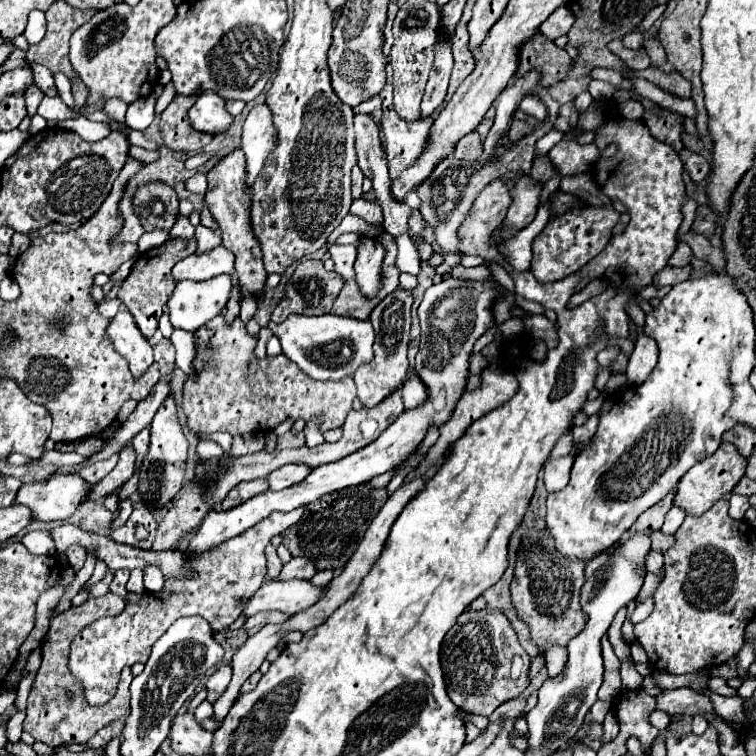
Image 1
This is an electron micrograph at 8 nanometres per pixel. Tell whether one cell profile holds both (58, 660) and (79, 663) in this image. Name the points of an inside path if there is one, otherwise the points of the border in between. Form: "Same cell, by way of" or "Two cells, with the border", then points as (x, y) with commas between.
Two cells, with the border (77, 635), (71, 644), (71, 650), (69, 650), (69, 668), (75, 675), (75, 678), (83, 685), (83, 691)

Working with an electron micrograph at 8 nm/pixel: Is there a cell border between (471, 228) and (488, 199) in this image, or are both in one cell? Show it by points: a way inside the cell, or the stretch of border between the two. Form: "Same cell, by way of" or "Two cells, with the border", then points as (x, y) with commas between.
Same cell, by way of (482, 215)

